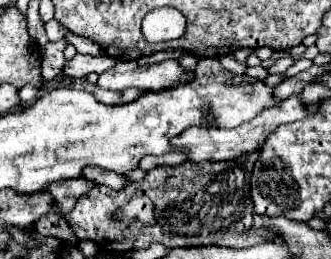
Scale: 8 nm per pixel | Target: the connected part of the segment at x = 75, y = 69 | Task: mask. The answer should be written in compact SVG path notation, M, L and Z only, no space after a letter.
M77 53L73 59L69 59L65 63L63 73L69 75L69 77L85 77L89 73L97 73L99 75L101 71L107 71L113 65L115 65L115 59L105 55L105 53L101 53L97 57L93 57L93 55L79 55Z

